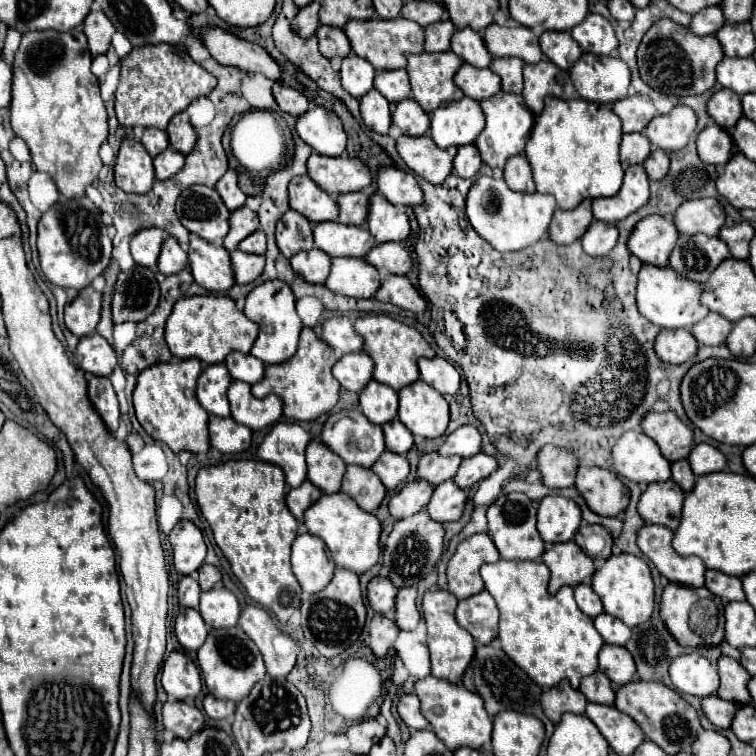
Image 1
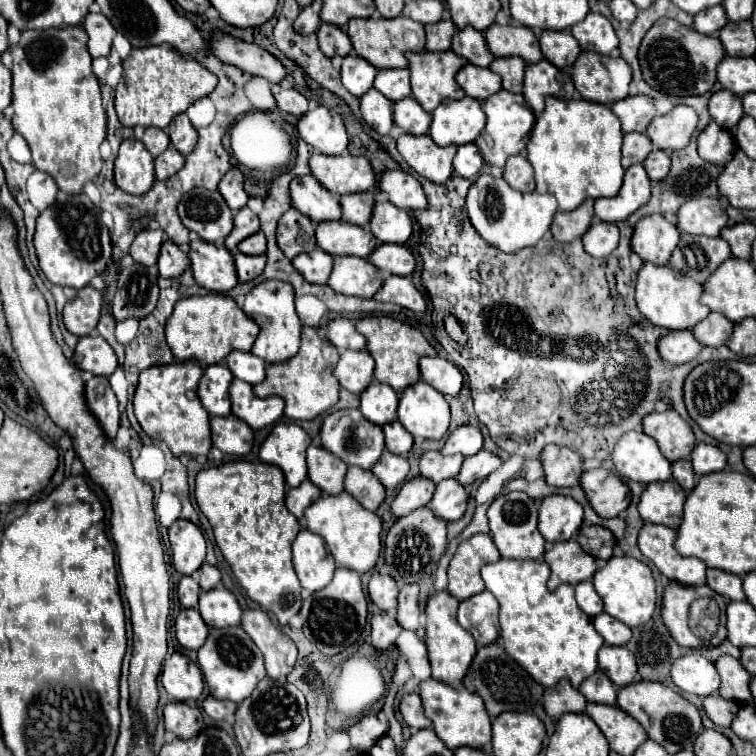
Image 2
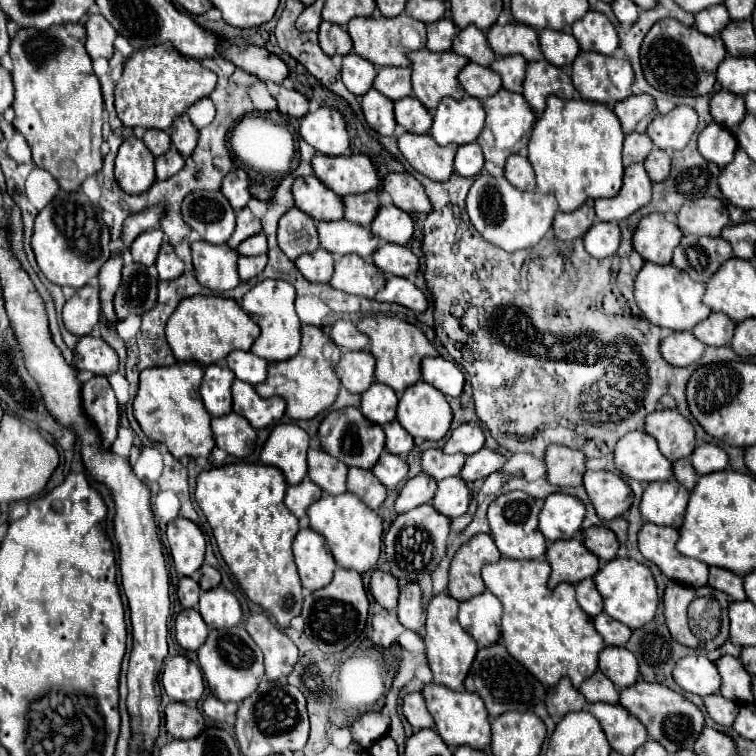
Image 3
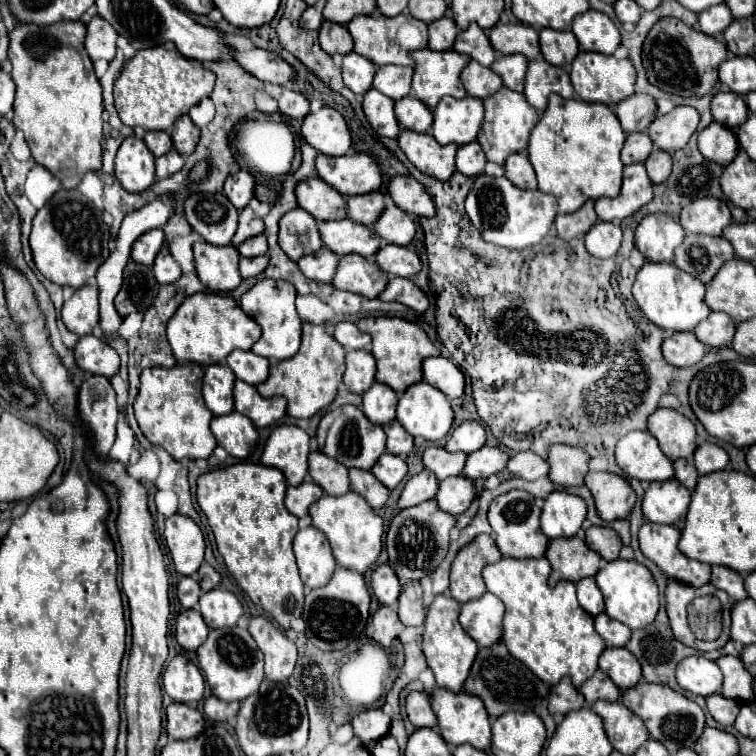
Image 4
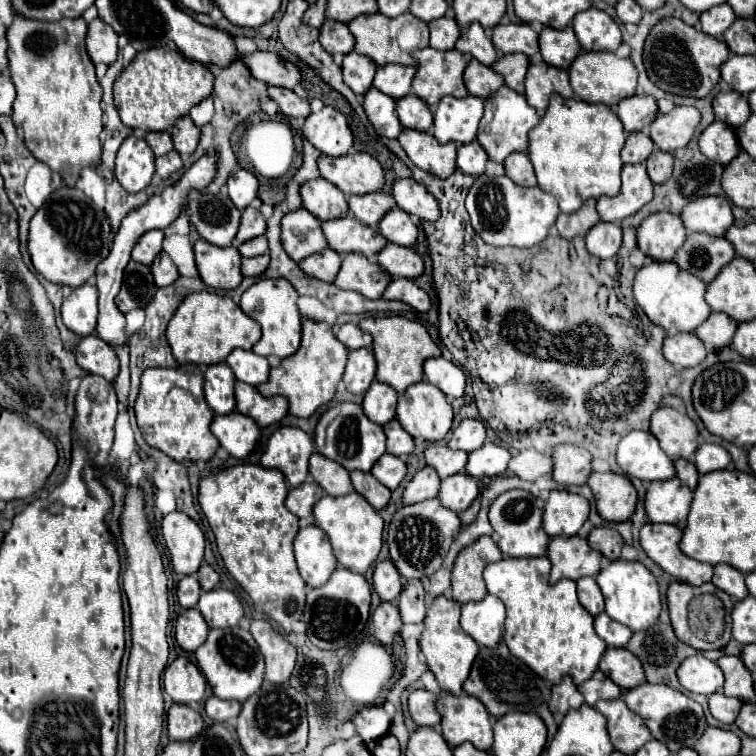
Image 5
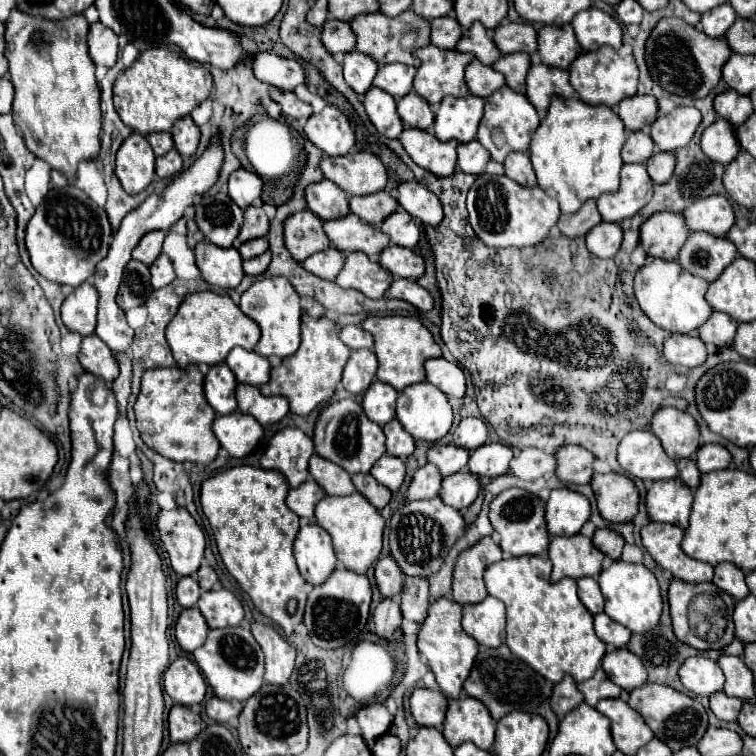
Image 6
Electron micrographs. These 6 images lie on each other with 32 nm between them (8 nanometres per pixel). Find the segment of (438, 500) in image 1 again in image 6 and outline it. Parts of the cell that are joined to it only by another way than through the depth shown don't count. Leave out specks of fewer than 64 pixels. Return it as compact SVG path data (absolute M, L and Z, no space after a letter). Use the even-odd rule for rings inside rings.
M456 472L442 480L442 500L456 510L466 510L480 492L480 480L470 472Z

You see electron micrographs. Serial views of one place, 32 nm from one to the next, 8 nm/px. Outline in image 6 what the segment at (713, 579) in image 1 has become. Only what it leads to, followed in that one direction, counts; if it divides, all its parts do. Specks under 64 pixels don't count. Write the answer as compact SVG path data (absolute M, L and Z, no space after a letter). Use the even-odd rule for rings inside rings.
M724 562L724 564L718 564L718 566L716 566L716 572L714 572L714 580L712 580L712 582L714 582L720 590L728 592L734 600L744 600L744 598L750 594L750 590L748 590L744 578L746 578L744 572L742 572L736 564Z

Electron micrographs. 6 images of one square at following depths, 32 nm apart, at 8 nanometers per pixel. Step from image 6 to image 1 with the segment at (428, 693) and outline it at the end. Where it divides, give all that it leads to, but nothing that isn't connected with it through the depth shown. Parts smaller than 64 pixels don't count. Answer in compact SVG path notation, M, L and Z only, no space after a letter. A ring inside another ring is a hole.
M404 694L398 702L398 714L406 722L406 726L416 732L416 730L426 730L430 728L430 722L422 716L420 712L420 700L416 694Z

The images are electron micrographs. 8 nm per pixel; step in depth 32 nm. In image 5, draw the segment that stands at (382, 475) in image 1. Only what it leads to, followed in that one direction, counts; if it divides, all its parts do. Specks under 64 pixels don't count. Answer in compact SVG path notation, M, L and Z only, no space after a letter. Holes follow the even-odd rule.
M384 454L372 466L372 476L390 490L396 490L400 486L400 482L404 480L404 474L406 474L406 464L402 462L402 458L392 454Z

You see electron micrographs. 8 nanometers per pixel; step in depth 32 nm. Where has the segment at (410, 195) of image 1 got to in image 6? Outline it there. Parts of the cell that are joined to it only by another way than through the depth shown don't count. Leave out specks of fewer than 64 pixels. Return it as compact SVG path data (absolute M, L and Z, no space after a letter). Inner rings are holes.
M402 182L398 186L398 192L400 192L398 196L400 206L422 224L436 228L444 220L444 210L438 196L428 192L428 188L424 188L422 184Z

